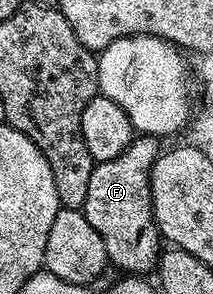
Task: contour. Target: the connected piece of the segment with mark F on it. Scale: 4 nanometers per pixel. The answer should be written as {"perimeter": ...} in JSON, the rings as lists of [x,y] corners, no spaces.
{"perimeter":[[[136,135],[133,136],[130,147],[126,147],[126,151],[118,155],[118,159],[102,161],[92,166],[90,187],[86,191],[86,203],[82,212],[90,221],[90,226],[105,241],[111,268],[121,269],[119,272],[124,275],[151,274],[161,257],[162,238],[156,230],[150,191],[150,175],[161,152],[162,145],[157,138]]]}

